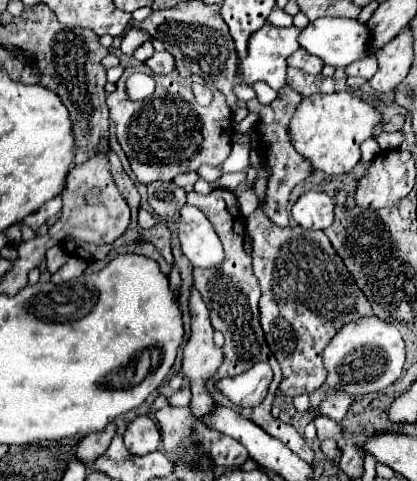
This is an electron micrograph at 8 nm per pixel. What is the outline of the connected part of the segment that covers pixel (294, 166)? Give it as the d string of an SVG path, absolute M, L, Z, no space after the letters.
M293 88L281 90L281 94L277 96L277 100L273 100L271 104L259 104L257 100L249 100L247 102L247 110L249 112L257 112L259 120L255 124L255 132L257 132L257 140L259 140L259 150L261 156L265 158L265 166L269 166L269 182L267 182L267 192L265 192L265 202L261 206L261 210L269 216L269 220L281 228L285 228L285 220L287 220L287 200L291 190L305 178L309 178L313 174L313 166L309 166L309 162L305 162L305 158L301 158L301 154L297 154L293 150L293 142L289 138L289 122L297 110L301 102L301 94L297 94Z

